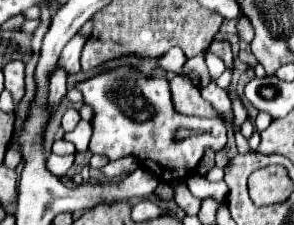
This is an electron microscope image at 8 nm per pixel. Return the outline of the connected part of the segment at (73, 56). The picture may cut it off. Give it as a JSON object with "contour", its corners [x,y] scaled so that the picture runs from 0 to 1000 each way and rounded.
{"contour":[[[293,120],[265,138],[265,156],[245,164],[245,182],[218,209],[218,227],[204,236],[204,262],[190,271],[190,298],[177,307],[177,324],[190,307],[218,307],[224,333],[259,333],[272,316],[272,227],[286,209],[299,173],[299,147],[293,147]]]}

